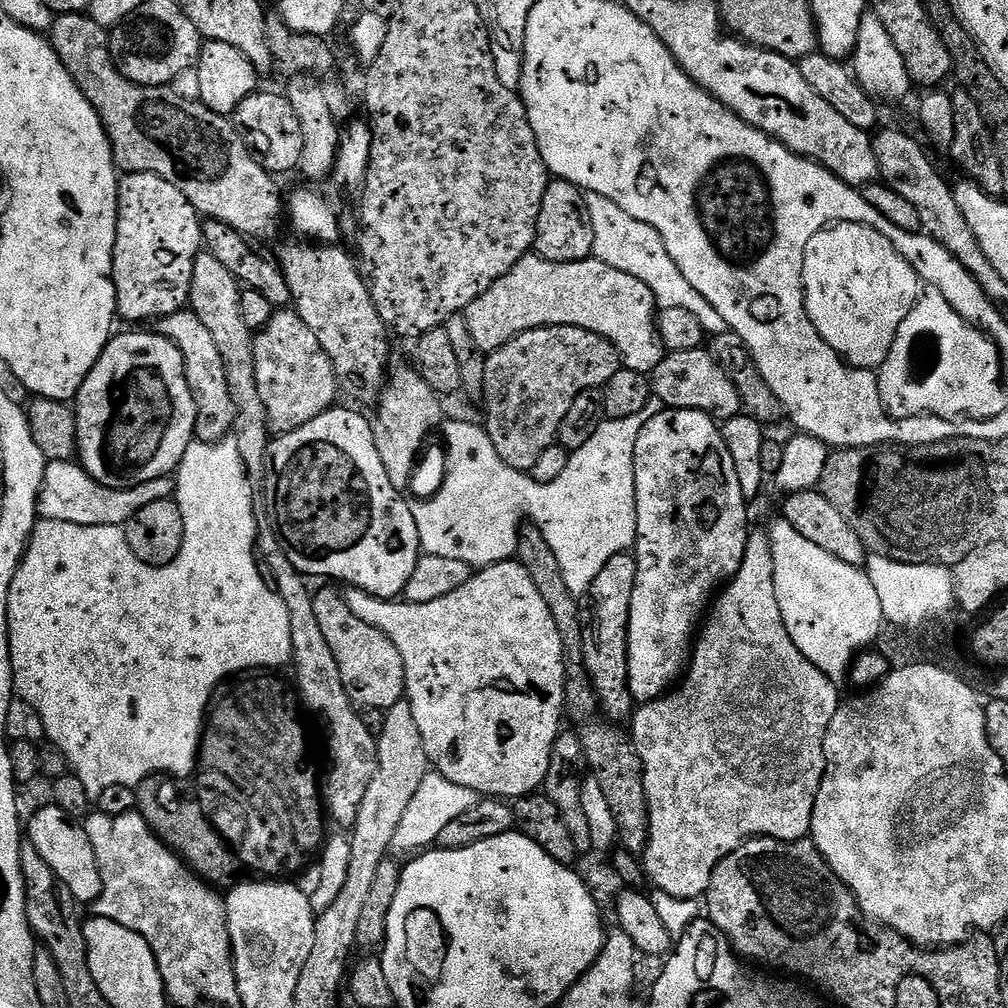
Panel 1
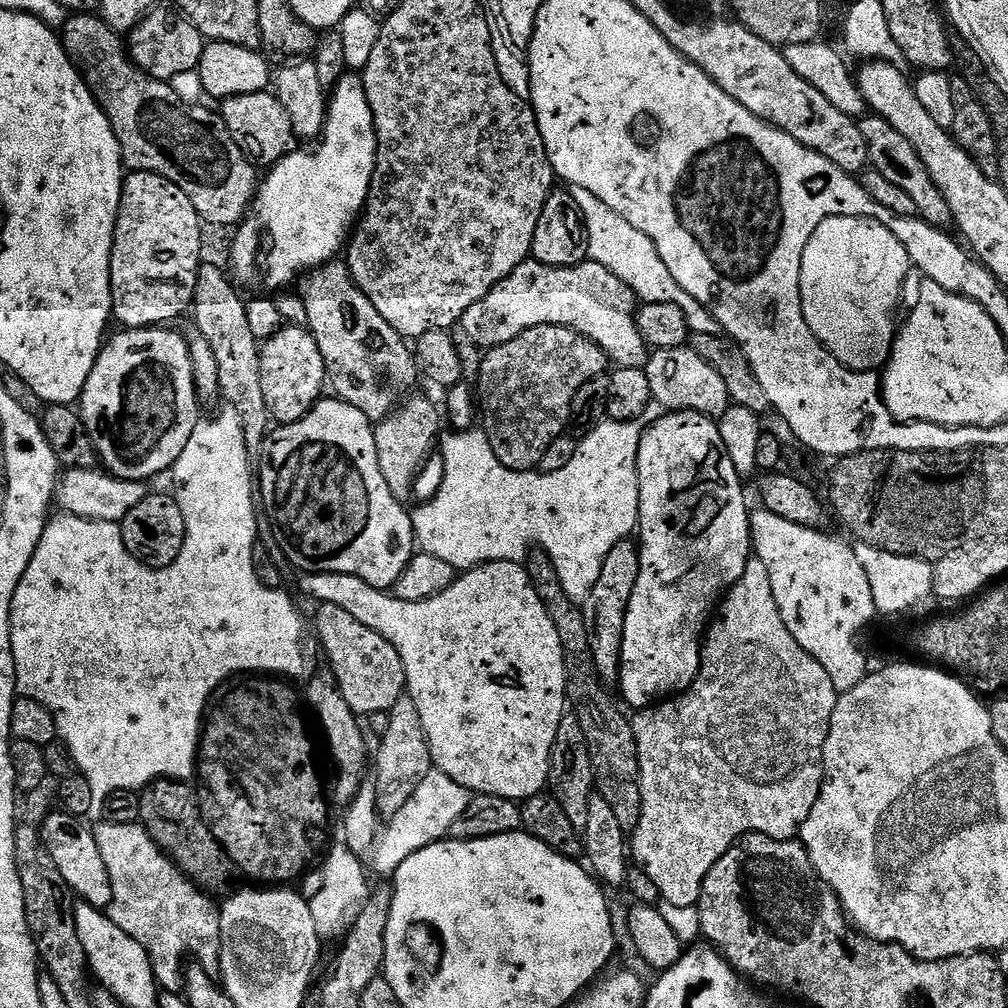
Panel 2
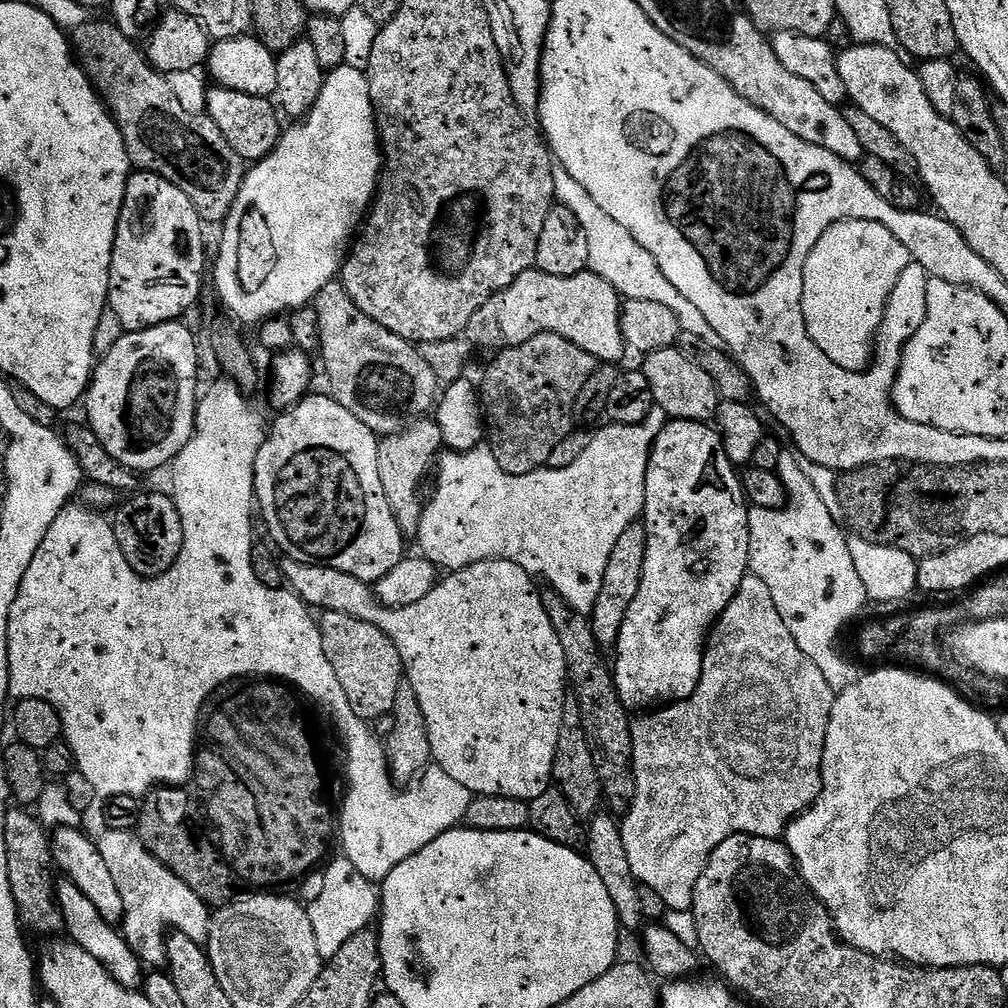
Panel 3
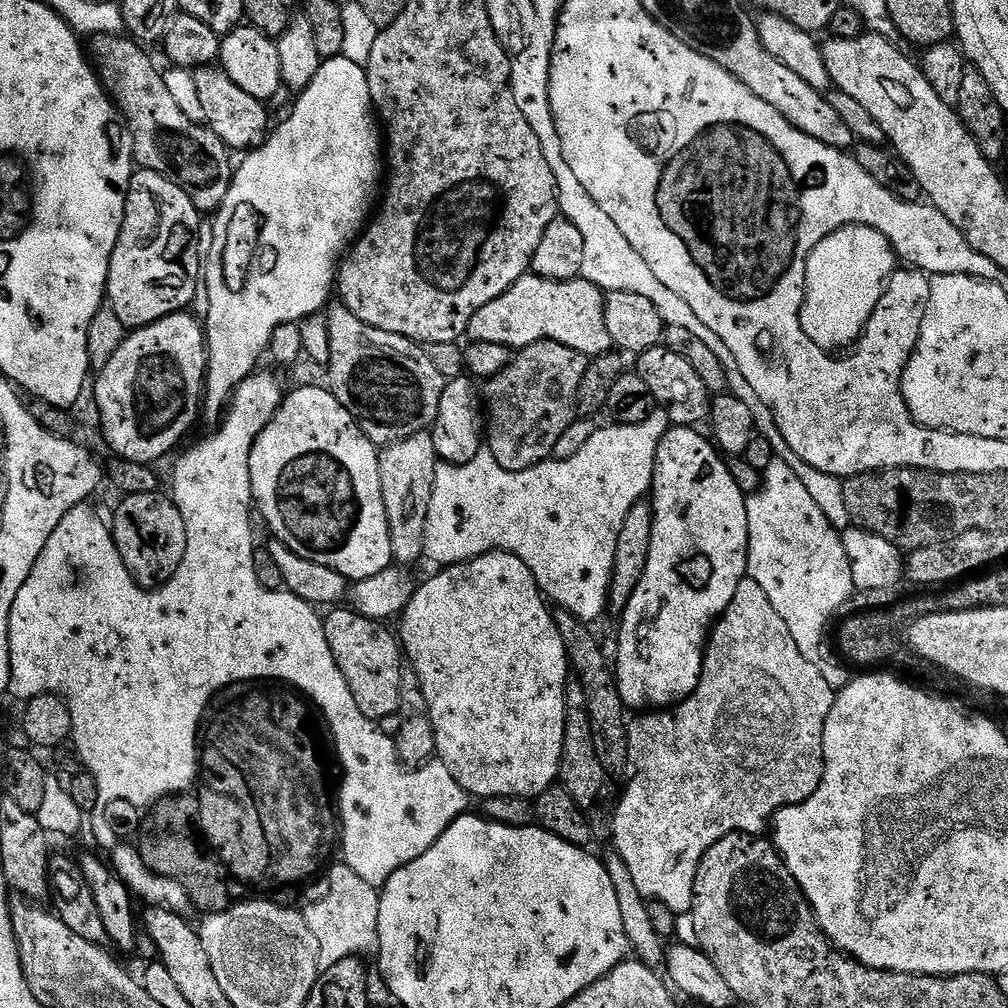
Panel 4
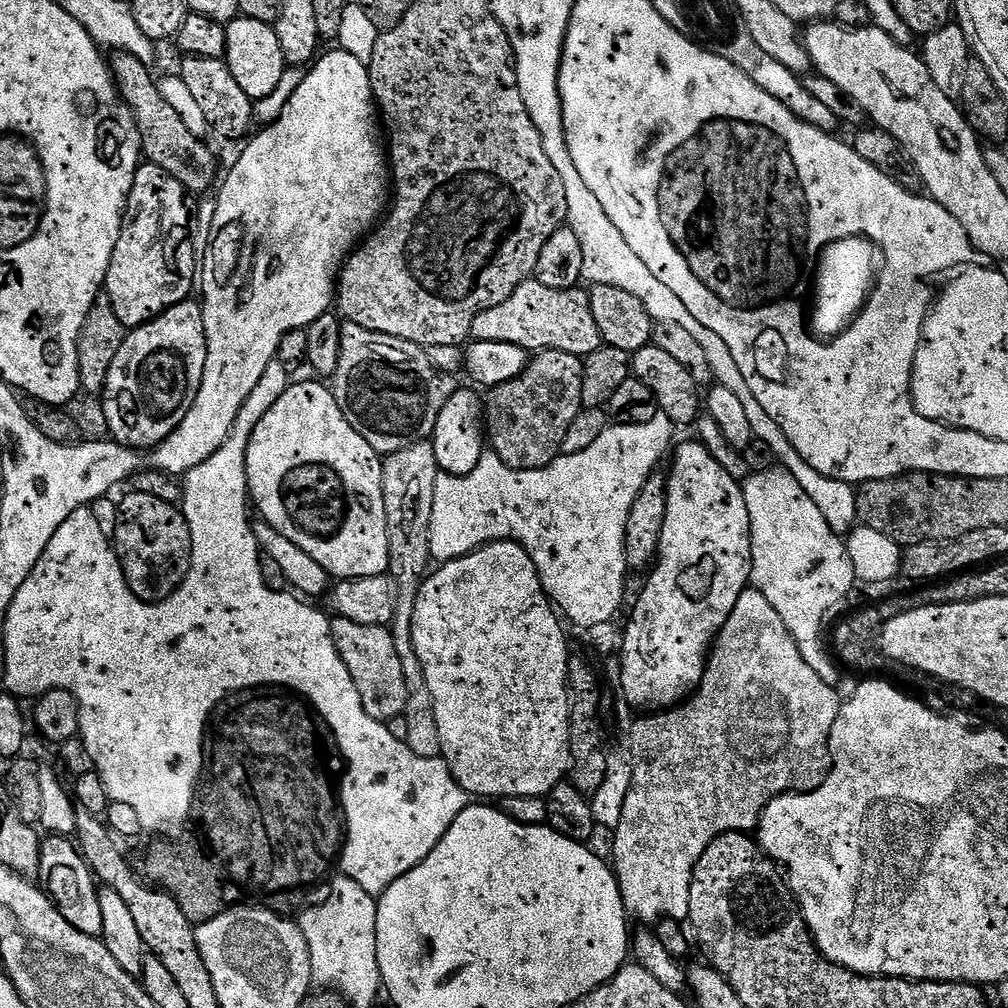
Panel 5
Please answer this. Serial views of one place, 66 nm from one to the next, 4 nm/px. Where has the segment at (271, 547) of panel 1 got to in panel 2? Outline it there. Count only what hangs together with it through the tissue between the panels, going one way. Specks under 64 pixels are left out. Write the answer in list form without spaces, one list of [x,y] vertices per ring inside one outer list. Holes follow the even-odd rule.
[[[323,670],[308,684],[308,700],[306,696],[306,704],[316,711],[316,716],[320,719],[320,724],[324,727],[324,736],[328,739],[328,748],[332,751],[332,760],[336,763],[336,785],[330,788],[330,796],[333,801],[344,804],[343,806],[351,805],[356,799],[356,795],[360,793],[360,789],[365,787],[364,771],[369,771],[370,768],[370,744],[368,748],[369,737],[366,735],[365,729],[362,727],[361,721],[358,719],[354,710],[350,710],[350,706],[346,706],[346,698],[342,698],[339,686],[336,685],[336,680],[333,678],[331,671]]]

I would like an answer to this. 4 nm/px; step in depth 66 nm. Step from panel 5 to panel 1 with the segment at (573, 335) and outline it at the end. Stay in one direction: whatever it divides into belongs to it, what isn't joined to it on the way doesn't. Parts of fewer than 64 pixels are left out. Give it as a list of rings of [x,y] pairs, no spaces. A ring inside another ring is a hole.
[[[529,254],[523,256],[510,271],[498,278],[490,290],[486,290],[463,313],[470,326],[470,338],[481,353],[487,354],[506,346],[518,334],[546,326],[578,326],[606,338],[622,357],[623,367],[648,376],[664,361],[666,349],[656,329],[658,305],[654,294],[644,282],[638,282],[632,274],[622,274],[606,262],[589,258],[578,262],[550,262],[546,258]]]

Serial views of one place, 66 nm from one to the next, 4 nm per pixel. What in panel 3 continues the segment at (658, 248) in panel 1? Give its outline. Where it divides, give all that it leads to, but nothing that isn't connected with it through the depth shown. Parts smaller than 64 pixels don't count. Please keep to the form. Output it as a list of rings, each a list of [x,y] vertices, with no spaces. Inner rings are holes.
[[[559,166],[554,167],[554,190],[559,207],[570,210],[570,214],[578,218],[586,234],[586,246],[590,246],[588,259],[590,271],[606,278],[606,282],[610,282],[610,286],[614,286],[624,300],[658,302],[661,306],[674,310],[674,314],[678,314],[678,322],[684,332],[695,334],[696,337],[702,338],[702,342],[710,342],[710,346],[724,348],[724,340],[718,338],[718,334],[714,334],[714,326],[710,326],[710,322],[706,322],[706,317],[699,312],[698,306],[694,306],[694,302],[689,302],[670,283],[670,278],[662,274],[650,250],[643,248],[634,238],[634,234],[626,230],[626,226],[618,226],[618,222],[614,222],[614,218],[610,218],[610,214],[606,214],[606,210],[602,210],[602,206],[598,206],[598,202],[594,202],[594,198],[586,194],[586,190],[582,190],[582,186],[578,186],[574,178],[570,178],[567,170]]]

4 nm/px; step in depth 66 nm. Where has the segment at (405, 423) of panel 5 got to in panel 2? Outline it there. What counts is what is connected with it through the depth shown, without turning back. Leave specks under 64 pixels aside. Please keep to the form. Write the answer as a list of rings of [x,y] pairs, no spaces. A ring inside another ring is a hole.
[[[333,262],[307,273],[298,294],[304,299],[307,331],[311,332],[314,342],[318,342],[331,391],[333,388],[339,399],[362,410],[368,420],[385,420],[418,381],[416,357],[413,349],[404,345],[407,344],[405,337],[399,336],[390,322],[374,310],[374,302],[362,294],[347,263]]]

